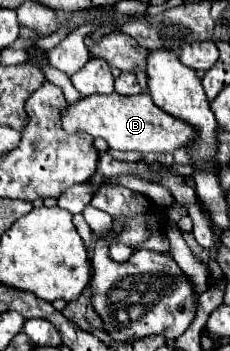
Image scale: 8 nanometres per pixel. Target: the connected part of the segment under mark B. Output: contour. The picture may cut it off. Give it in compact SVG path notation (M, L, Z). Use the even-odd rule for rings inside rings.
M149 93L139 95L91 95L79 99L63 113L63 125L67 133L85 131L93 137L103 137L111 149L117 151L139 151L139 153L173 153L175 149L187 147L197 137L197 131L181 119L165 113L153 105Z

